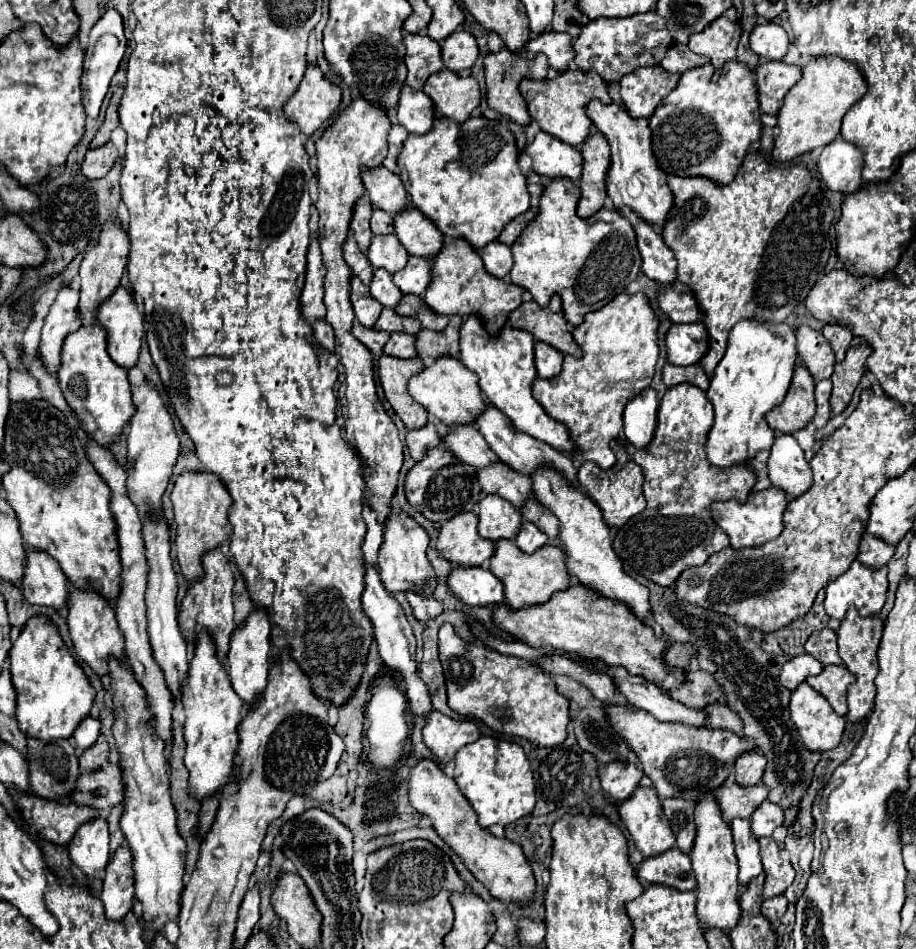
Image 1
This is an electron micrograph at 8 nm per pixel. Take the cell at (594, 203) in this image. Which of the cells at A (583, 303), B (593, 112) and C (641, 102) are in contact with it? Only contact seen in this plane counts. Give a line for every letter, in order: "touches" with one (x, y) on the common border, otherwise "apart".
A: touches (577, 203)
B: touches (609, 161)
C: apart

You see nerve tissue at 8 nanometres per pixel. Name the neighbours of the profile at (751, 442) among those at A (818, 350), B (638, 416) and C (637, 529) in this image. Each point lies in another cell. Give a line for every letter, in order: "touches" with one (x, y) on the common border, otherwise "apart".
A: touches (795, 345)
B: apart
C: touches (705, 438)

